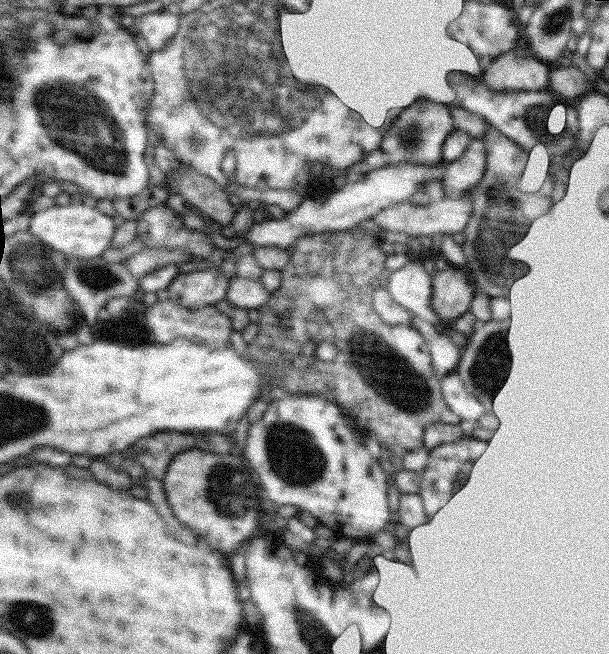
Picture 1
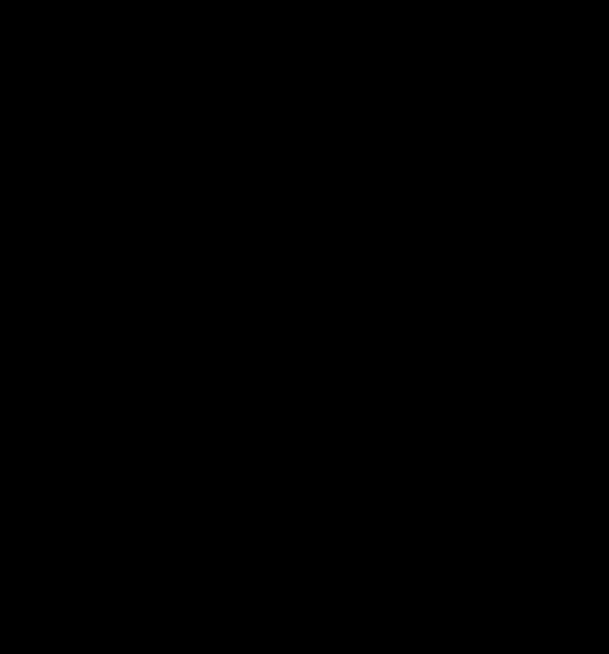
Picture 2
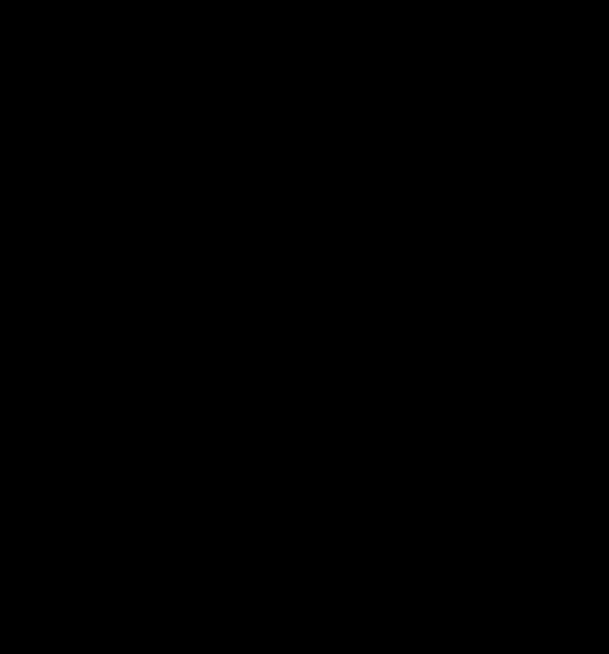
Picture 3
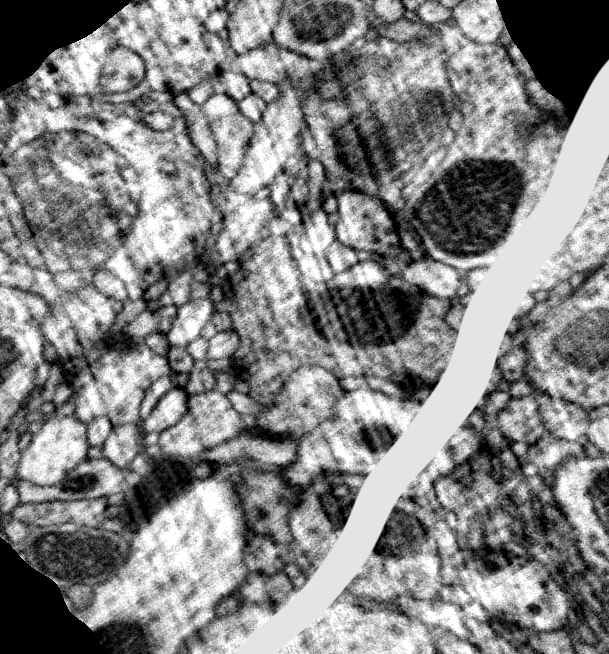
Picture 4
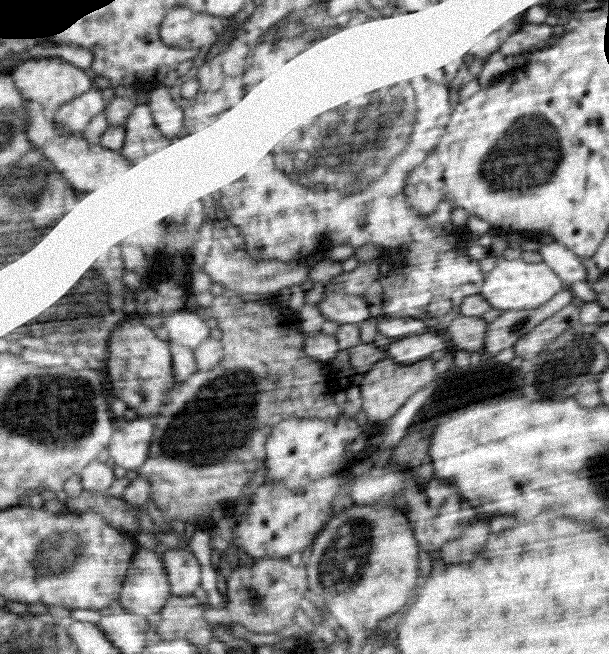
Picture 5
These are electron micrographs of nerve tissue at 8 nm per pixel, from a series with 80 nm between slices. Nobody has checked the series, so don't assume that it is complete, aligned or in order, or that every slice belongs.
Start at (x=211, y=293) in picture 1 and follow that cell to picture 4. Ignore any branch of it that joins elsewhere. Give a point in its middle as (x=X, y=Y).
(x=170, y=408)

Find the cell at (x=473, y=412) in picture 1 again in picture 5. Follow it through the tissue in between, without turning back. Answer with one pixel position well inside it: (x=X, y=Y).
(x=127, y=448)

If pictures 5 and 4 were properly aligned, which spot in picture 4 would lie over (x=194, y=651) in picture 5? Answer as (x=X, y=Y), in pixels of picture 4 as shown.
(x=566, y=489)

